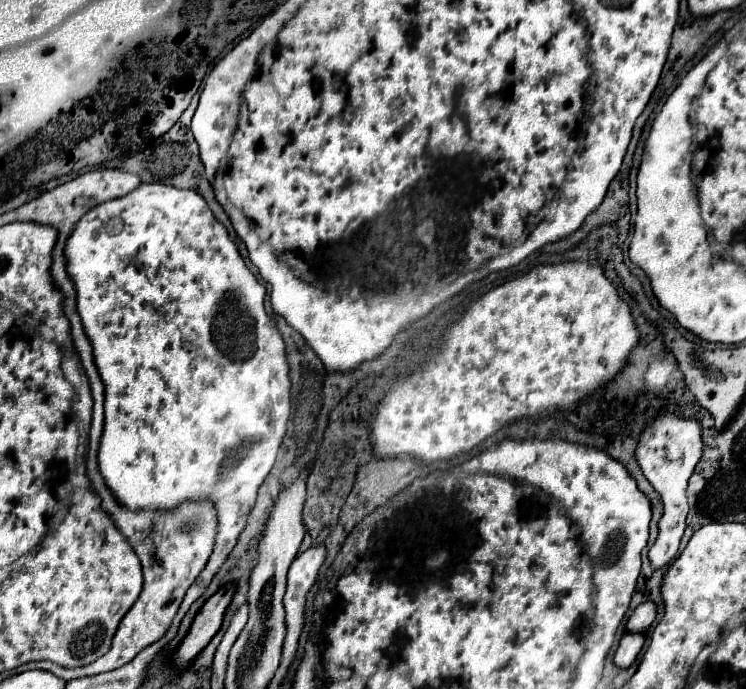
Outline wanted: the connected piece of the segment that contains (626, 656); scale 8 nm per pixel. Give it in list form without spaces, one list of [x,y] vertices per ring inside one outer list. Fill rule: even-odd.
[[[626,631],[618,643],[618,649],[616,649],[616,655],[614,655],[614,663],[620,667],[620,669],[626,669],[634,663],[636,655],[640,653],[642,645],[644,645],[644,639],[646,635],[644,633],[632,633],[632,631]]]

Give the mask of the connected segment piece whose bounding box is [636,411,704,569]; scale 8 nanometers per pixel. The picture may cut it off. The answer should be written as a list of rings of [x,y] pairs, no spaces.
[[[664,411],[654,417],[654,421],[646,423],[636,445],[636,461],[640,469],[644,471],[646,479],[652,483],[652,487],[660,493],[664,503],[664,515],[658,521],[660,535],[652,549],[648,551],[650,563],[654,569],[662,569],[664,565],[672,563],[678,553],[680,539],[686,529],[686,515],[688,515],[688,503],[686,503],[686,487],[688,479],[694,473],[694,467],[698,465],[702,457],[702,425],[696,419],[686,419],[684,415]]]

